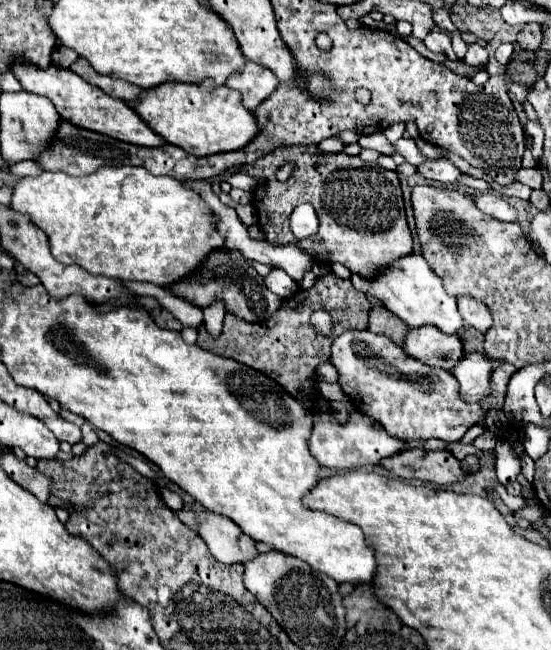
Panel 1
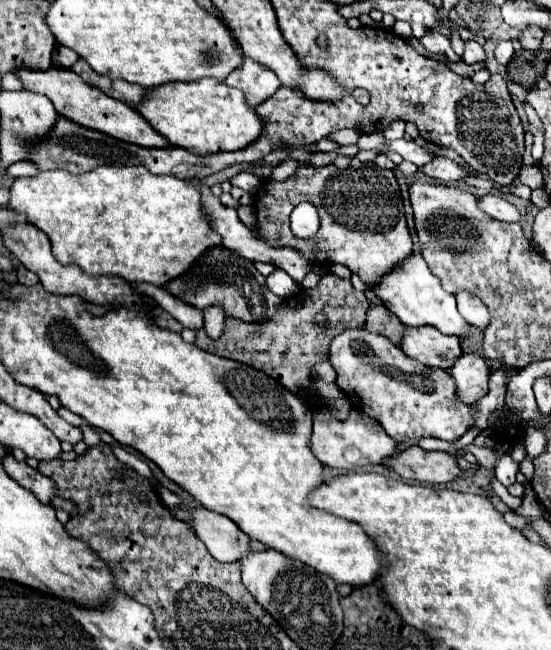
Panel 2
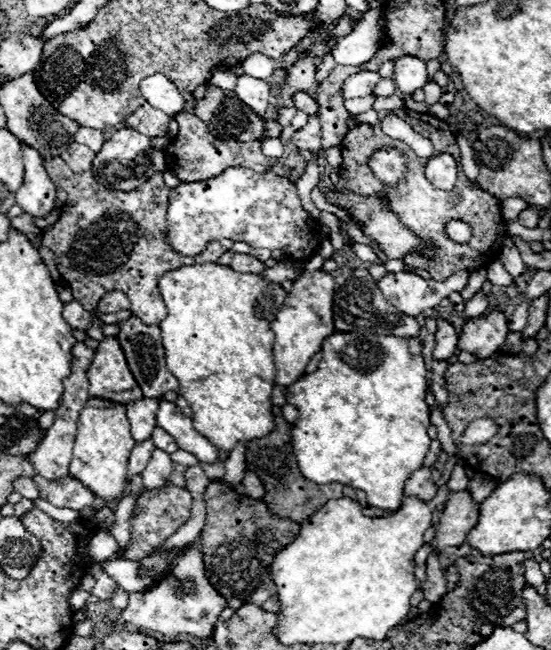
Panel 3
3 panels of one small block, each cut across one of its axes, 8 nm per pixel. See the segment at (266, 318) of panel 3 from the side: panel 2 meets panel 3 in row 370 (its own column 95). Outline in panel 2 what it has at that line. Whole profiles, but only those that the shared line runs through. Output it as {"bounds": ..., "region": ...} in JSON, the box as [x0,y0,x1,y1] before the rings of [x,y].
{"bounds":[8,164,252,286],"region":[[[234,164],[204,180],[154,176],[144,166],[100,166],[80,176],[64,170],[48,170],[32,178],[18,178],[12,186],[8,208],[18,214],[26,214],[30,224],[46,232],[52,244],[52,254],[60,264],[76,264],[86,274],[120,276],[126,282],[150,282],[156,286],[164,286],[168,284],[168,280],[182,276],[186,268],[192,268],[192,264],[196,264],[196,260],[210,246],[222,244],[222,236],[212,230],[210,218],[204,214],[204,204],[200,202],[196,182],[224,182],[248,168],[252,168],[252,164]]]}

